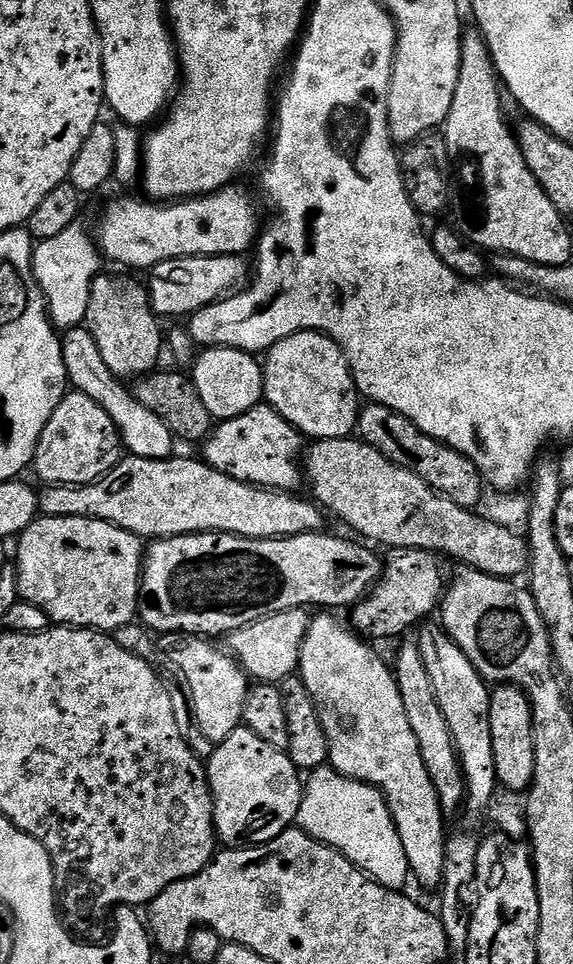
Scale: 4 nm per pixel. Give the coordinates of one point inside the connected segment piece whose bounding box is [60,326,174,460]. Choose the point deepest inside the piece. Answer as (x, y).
(146, 436)

